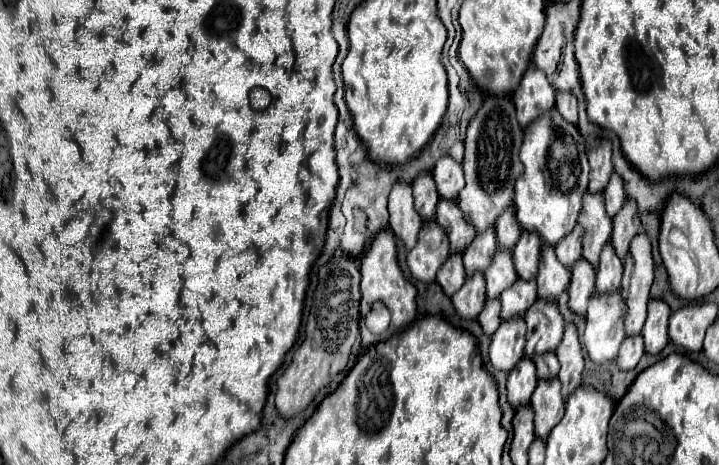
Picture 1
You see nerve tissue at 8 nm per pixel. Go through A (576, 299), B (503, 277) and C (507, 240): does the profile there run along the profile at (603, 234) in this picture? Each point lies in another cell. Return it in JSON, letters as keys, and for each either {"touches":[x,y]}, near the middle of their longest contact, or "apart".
{"A":{"touches":[588,262]},"B":"apart","C":"apart"}

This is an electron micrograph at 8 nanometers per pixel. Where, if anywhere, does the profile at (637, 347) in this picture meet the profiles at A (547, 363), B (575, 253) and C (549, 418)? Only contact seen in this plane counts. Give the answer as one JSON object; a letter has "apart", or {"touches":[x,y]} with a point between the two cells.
{"A":"apart","B":"apart","C":"apart"}

